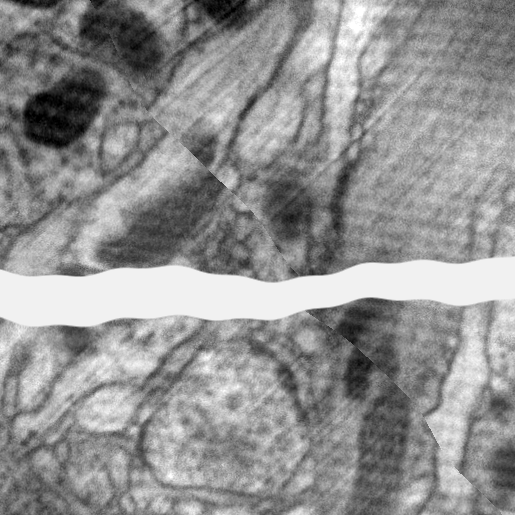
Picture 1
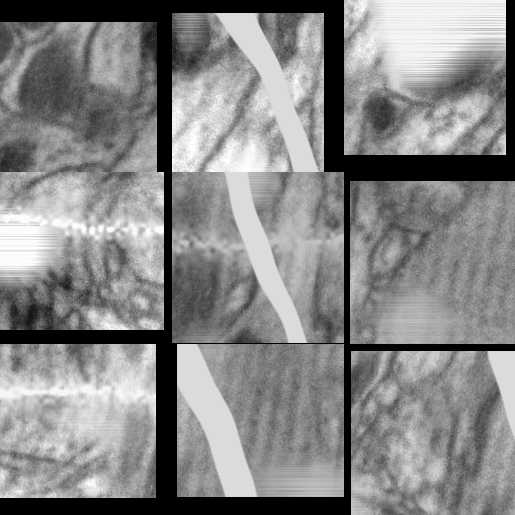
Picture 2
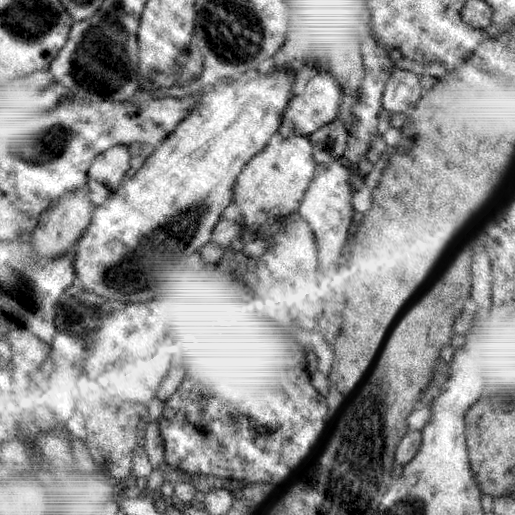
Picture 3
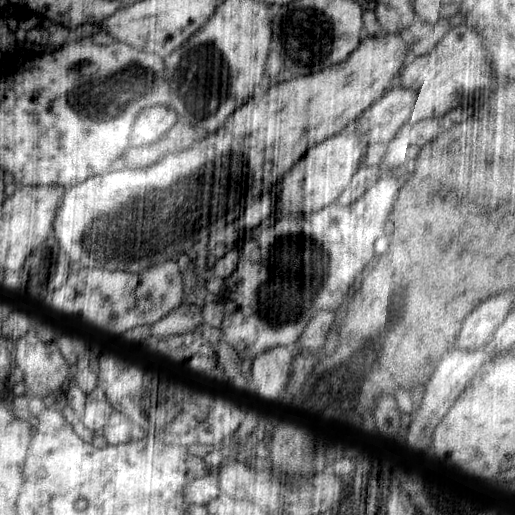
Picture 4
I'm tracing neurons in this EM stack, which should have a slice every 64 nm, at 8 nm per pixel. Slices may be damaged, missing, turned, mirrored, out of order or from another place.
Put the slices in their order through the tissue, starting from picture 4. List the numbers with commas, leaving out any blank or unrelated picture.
4, 1, 2, 3

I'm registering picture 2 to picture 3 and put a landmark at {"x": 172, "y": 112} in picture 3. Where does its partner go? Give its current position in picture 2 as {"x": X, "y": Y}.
{"x": 126, "y": 134}

